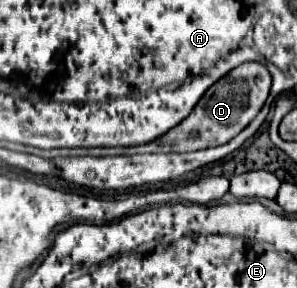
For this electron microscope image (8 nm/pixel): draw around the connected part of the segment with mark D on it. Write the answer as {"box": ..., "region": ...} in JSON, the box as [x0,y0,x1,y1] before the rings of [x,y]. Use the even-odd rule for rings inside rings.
{"box":[121,61,271,155],"region":[[[249,61],[235,67],[229,75],[221,77],[211,89],[205,91],[205,95],[199,99],[195,109],[179,127],[171,129],[163,137],[155,139],[153,143],[137,145],[137,147],[123,147],[121,155],[135,155],[135,153],[187,153],[187,151],[199,151],[207,147],[217,147],[227,143],[231,137],[239,135],[261,111],[271,87],[271,75],[263,63]],[[243,71],[249,71],[249,79],[243,79]]]}

